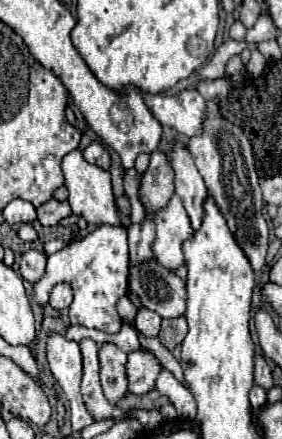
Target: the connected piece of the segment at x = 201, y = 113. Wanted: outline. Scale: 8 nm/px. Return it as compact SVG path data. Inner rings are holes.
M191 87L173 97L151 97L149 93L143 93L143 99L147 101L147 107L155 113L155 117L161 121L161 125L169 125L187 137L203 133L207 105L205 99L197 93L197 89Z

